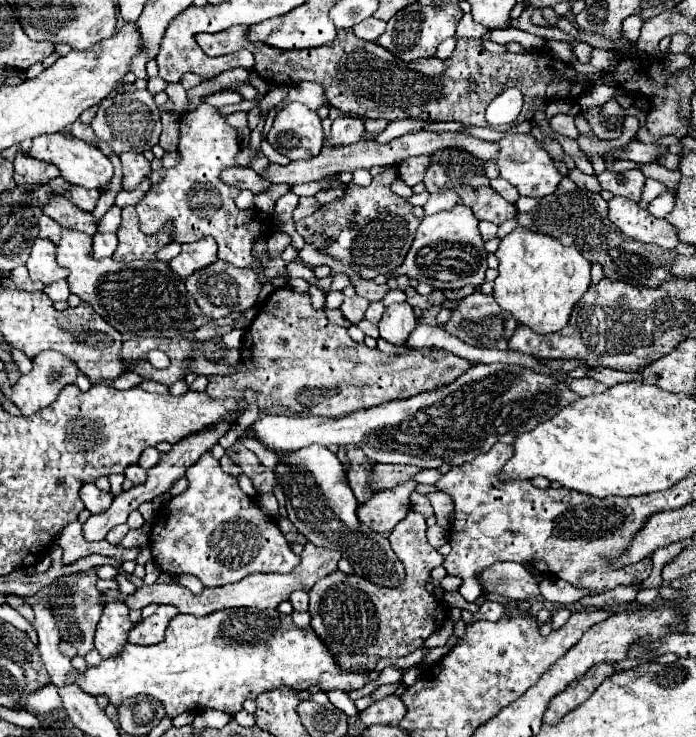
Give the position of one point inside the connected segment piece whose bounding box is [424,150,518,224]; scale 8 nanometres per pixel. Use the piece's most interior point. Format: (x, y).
(454, 169)

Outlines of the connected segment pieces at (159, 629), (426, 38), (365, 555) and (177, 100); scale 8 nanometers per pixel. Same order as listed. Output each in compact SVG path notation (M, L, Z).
M158 606L158 610L144 618L142 622L138 622L132 630L130 630L130 644L138 644L138 646L152 646L158 644L160 640L164 640L164 630L168 626L168 622L178 614L178 610L174 606Z
M410 4L400 14L388 20L386 32L376 40L376 44L384 46L388 52L396 54L396 58L404 62L414 62L422 58L434 58L438 44L444 42L446 38L456 36L456 24L464 12L458 6L442 6L442 8L432 8L432 6L420 6L420 4Z
M308 446L288 456L288 464L278 464L276 474L286 494L286 512L290 522L308 542L342 552L356 574L386 588L396 588L404 580L404 566L390 548L388 538L370 530L356 516L358 502L348 486L338 458L324 446Z
M168 84L164 92L166 92L166 94L168 94L168 98L176 104L176 106L174 106L174 110L172 110L174 114L176 114L176 112L178 112L178 114L180 114L180 112L186 112L188 96L186 96L186 90L184 90L180 84Z

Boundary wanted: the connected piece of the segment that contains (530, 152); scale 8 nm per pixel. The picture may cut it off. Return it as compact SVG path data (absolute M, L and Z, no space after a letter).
M512 134L512 136L502 138L498 144L500 144L500 156L498 156L496 164L498 164L500 176L504 180L508 180L510 184L514 184L522 196L542 198L546 194L552 194L556 190L556 186L560 184L560 180L564 178L558 172L554 160L548 156L548 152L538 148L536 140L530 134Z

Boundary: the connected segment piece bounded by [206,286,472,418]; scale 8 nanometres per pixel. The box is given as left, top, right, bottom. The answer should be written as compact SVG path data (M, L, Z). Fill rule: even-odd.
M278 288L262 304L256 318L244 330L240 364L234 374L228 376L210 376L206 394L212 398L236 398L244 400L244 390L252 388L256 392L256 402L264 414L282 414L282 416L346 416L360 408L370 408L390 400L404 400L420 392L432 392L436 388L448 386L460 374L464 374L472 364L460 356L444 352L440 348L422 348L410 350L408 354L388 356L378 348L368 348L366 344L354 342L346 328L330 324L324 310L314 310L308 294L298 294L290 288Z

